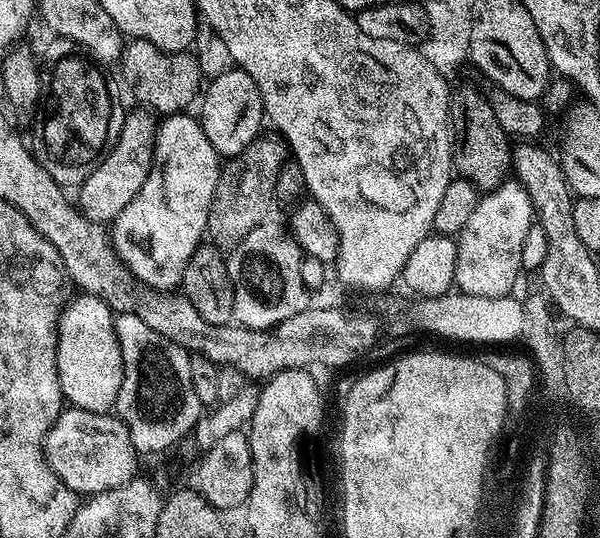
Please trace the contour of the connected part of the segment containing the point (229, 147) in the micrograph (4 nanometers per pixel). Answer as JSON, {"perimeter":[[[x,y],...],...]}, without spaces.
{"perimeter":[[[230,66],[227,72],[222,72],[214,81],[207,83],[204,95],[201,97],[202,116],[200,123],[208,142],[212,142],[219,157],[229,158],[239,156],[263,131],[264,109],[260,90],[250,75],[237,66]]]}

